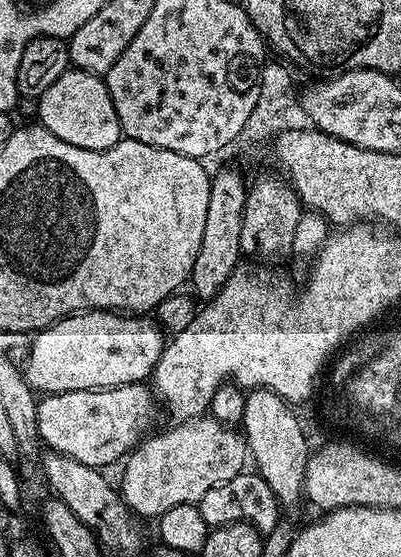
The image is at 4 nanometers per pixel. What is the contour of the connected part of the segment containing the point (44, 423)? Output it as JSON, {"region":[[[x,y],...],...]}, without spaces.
{"region":[[[142,382],[139,384],[124,384],[123,386],[115,386],[114,388],[92,388],[91,390],[71,390],[70,392],[54,392],[52,394],[45,394],[37,401],[38,412],[38,434],[40,436],[40,443],[44,445],[48,451],[56,452],[58,456],[66,456],[67,458],[75,458],[75,462],[83,462],[83,466],[91,466],[98,470],[108,469],[108,464],[113,464],[124,461],[129,453],[150,435],[153,424],[153,415],[156,414],[159,404],[155,399],[154,393],[151,391],[148,383]]]}

